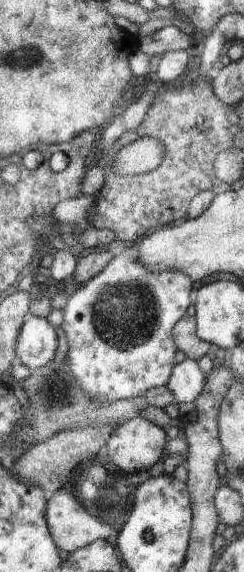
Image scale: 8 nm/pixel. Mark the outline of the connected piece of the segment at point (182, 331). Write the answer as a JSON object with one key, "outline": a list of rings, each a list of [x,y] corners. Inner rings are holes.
{"outline":[[[186,314],[173,328],[173,339],[177,350],[182,350],[188,359],[197,361],[204,357],[212,344],[198,338],[197,321],[193,316]]]}

